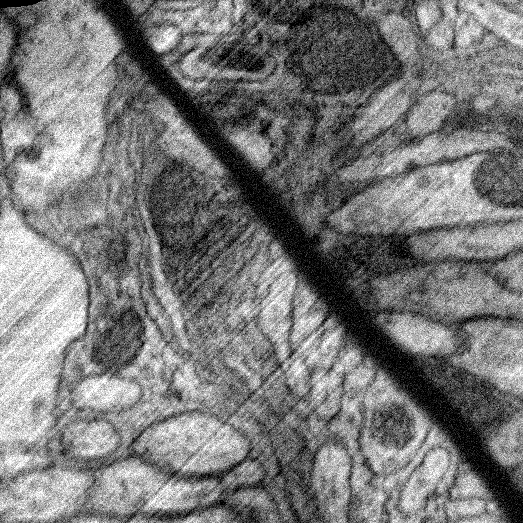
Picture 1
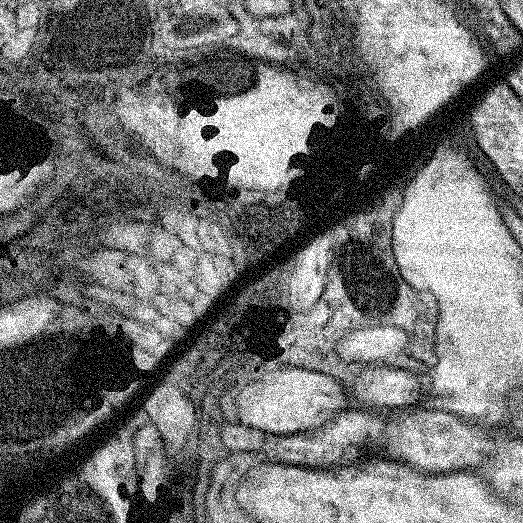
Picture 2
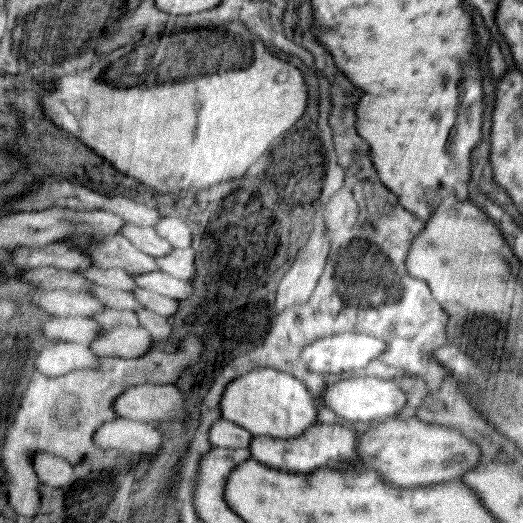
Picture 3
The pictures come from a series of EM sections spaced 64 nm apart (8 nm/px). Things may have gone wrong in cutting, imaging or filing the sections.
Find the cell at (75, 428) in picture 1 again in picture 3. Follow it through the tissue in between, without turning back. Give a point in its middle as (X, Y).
(366, 400)

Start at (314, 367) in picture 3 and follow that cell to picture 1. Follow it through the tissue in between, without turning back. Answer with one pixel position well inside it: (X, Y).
(103, 394)

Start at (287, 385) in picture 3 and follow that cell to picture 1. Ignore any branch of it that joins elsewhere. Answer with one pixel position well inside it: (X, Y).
(188, 445)

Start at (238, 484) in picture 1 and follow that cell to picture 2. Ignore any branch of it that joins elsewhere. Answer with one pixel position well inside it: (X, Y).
(238, 437)

